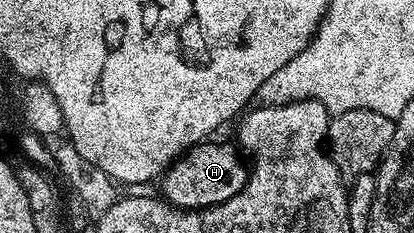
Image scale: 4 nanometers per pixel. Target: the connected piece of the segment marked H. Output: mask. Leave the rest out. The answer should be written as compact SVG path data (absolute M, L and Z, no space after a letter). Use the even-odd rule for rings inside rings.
M207 141L194 145L172 163L160 180L161 195L167 203L176 208L210 208L212 205L223 204L229 198L242 192L249 176L247 165L244 166L239 154L230 144Z

